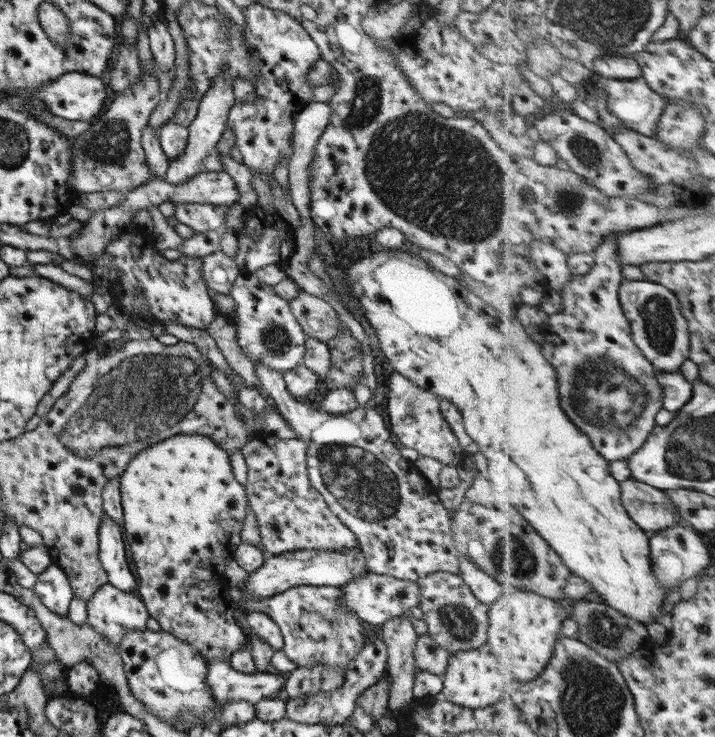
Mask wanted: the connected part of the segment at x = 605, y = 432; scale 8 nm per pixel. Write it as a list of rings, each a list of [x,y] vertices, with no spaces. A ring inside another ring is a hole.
[[[616,232],[616,234],[610,234],[605,236],[604,243],[594,252],[595,262],[592,269],[586,275],[573,275],[569,283],[561,290],[562,306],[560,312],[555,314],[555,316],[550,316],[547,326],[551,328],[543,328],[541,333],[546,336],[544,344],[549,347],[543,347],[543,352],[545,356],[551,360],[551,364],[555,364],[555,368],[559,368],[559,388],[560,388],[560,401],[562,408],[566,410],[566,414],[571,416],[571,420],[586,433],[593,442],[594,448],[598,449],[600,453],[608,461],[617,460],[628,460],[634,452],[641,449],[646,443],[647,439],[653,429],[655,429],[655,416],[663,410],[663,386],[659,384],[657,370],[654,368],[652,362],[643,354],[643,351],[635,344],[633,328],[631,326],[630,320],[627,318],[626,313],[622,307],[622,301],[620,300],[620,287],[624,281],[624,276],[622,273],[622,264],[619,260],[618,255],[618,236],[621,233]]]

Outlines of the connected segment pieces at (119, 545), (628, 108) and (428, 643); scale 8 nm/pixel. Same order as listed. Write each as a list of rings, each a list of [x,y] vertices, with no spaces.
[[[103,513],[98,528],[98,559],[105,571],[107,583],[123,592],[135,593],[137,582],[121,529]]]
[[[595,75],[591,79],[596,81],[596,86],[600,86],[608,92],[608,109],[621,121],[621,124],[624,124],[627,129],[640,132],[648,137],[656,136],[667,103],[665,97],[652,89],[645,78],[609,79]]]
[[[428,634],[417,635],[413,660],[418,669],[441,677],[449,656]]]

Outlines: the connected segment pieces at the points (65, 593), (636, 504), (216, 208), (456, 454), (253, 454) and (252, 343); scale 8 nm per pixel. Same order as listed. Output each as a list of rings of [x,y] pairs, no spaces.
[[[51,564],[36,574],[32,589],[51,612],[66,617],[72,594],[67,577],[58,566]]]
[[[635,479],[626,480],[622,485],[622,504],[635,522],[650,534],[685,524],[679,508],[671,502],[663,490]]]
[[[174,203],[174,217],[177,223],[184,224],[195,233],[209,230],[219,231],[224,223],[227,205]]]
[[[395,372],[389,376],[387,387],[387,420],[395,442],[401,447],[417,451],[420,456],[455,466],[464,450],[459,447],[447,421],[440,414],[439,398]]]
[[[257,432],[253,440],[239,450],[246,464],[246,503],[249,503],[257,523],[262,547],[272,555],[295,550],[356,550],[358,546],[355,535],[339,522],[327,508],[322,496],[311,488],[306,475],[306,450],[301,440],[280,440],[266,433]]]
[[[239,272],[228,295],[235,302],[235,318],[225,316],[236,330],[236,343],[253,363],[283,373],[301,365],[306,334],[292,315],[288,302],[275,295],[271,286],[257,280],[253,273]]]

